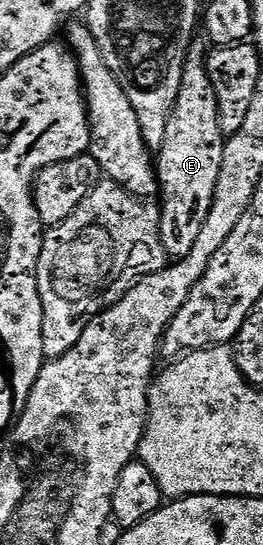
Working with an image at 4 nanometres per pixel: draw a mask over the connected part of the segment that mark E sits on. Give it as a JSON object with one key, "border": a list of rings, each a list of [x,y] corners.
{"border":[[[195,39],[186,52],[180,95],[176,95],[176,103],[170,108],[164,143],[156,151],[158,192],[162,201],[158,226],[164,251],[170,259],[183,257],[192,251],[200,235],[200,227],[204,227],[204,219],[208,219],[216,191],[216,179],[220,179],[220,159],[224,159],[226,137],[220,127],[218,100],[206,66],[207,56],[207,42]]]}

